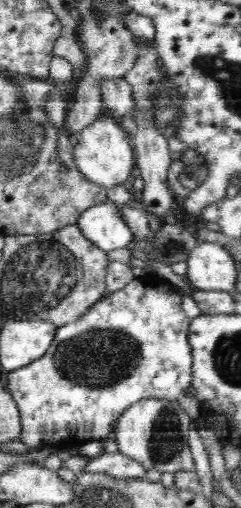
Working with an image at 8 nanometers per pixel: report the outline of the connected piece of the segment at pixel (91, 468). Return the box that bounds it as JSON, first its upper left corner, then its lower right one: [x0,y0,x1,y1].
[85,453,148,479]

